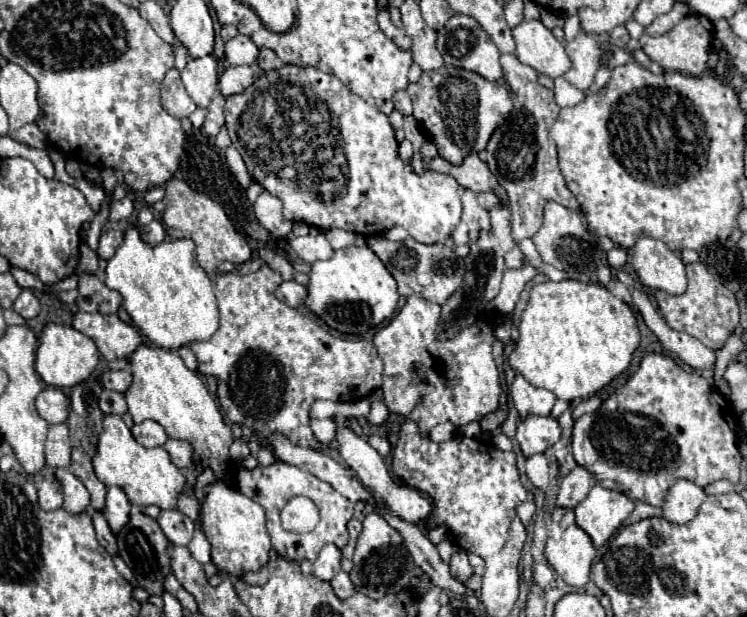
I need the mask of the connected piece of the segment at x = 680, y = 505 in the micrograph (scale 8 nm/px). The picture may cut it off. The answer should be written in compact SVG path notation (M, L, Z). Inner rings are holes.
M676 481L664 501L662 517L672 523L688 523L698 515L700 505L708 495L692 481Z

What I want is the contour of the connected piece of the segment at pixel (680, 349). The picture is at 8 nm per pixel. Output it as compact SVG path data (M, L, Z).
M620 269L616 273L618 281L624 283L630 293L632 293L632 303L638 307L638 311L642 313L644 317L644 323L648 325L648 329L658 337L658 341L668 349L672 351L674 355L678 355L686 365L694 367L694 369L708 369L714 365L714 351L704 347L696 337L688 335L688 333L678 333L674 329L670 329L664 319L658 315L658 311L654 309L654 305L650 303L648 295L640 289L636 289L636 281L634 281L634 275Z

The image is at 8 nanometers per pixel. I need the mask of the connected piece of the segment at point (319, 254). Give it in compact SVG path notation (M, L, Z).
M312 233L312 235L306 235L306 237L290 239L290 247L306 263L330 259L334 255L334 249L330 247L330 243L326 241L326 237L322 233Z

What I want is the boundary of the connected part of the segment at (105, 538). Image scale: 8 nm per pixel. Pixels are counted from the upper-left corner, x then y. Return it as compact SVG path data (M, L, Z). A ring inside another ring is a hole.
M94 511L92 519L94 519L94 529L96 529L96 537L98 537L100 545L102 545L108 553L116 555L116 553L118 553L118 551L116 551L116 537L114 537L112 529L108 527L104 513L102 513L102 511Z

